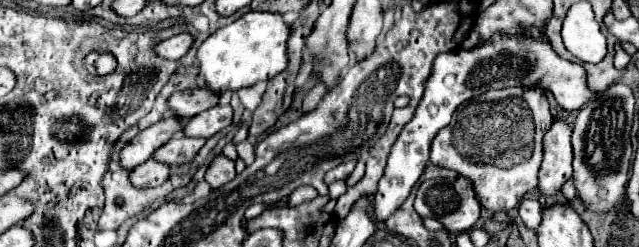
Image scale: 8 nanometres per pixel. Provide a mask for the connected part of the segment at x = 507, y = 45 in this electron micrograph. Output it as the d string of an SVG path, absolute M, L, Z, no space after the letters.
M494 34L488 42L472 48L472 50L452 50L448 54L438 54L436 56L436 62L432 64L432 74L426 82L426 88L424 88L424 96L420 100L420 104L416 106L416 112L414 112L414 118L402 128L402 132L398 134L396 142L392 144L392 150L390 150L390 156L388 156L388 164L384 168L384 176L380 178L378 182L378 192L376 192L376 200L374 200L374 212L376 212L376 222L386 222L394 210L400 208L400 204L408 198L410 190L414 188L414 184L418 182L418 178L422 176L426 164L428 164L428 158L430 158L430 144L432 144L432 138L438 134L438 130L442 130L444 126L450 124L450 118L454 114L454 110L474 98L474 96L480 96L488 90L496 90L496 88L508 88L508 86L520 86L520 88L542 88L542 90L550 90L556 98L556 102L568 110L568 112L574 112L574 110L580 110L586 102L590 102L596 94L592 94L592 90L588 90L588 84L586 84L586 70L584 66L580 66L578 62L570 62L570 60L564 60L560 58L554 50L552 50L552 44L548 42L546 34L542 34L542 38L532 38L532 36L524 36L524 34Z

